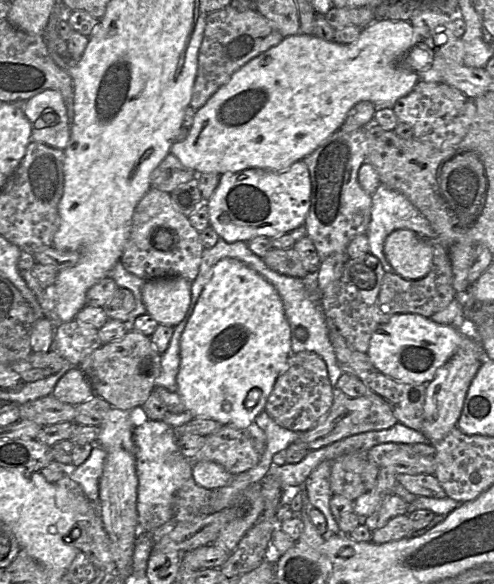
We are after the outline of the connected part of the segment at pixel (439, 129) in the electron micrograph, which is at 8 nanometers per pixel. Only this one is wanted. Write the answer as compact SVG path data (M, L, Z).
M419 81L408 95L399 98L393 110L399 122L411 126L415 139L438 149L447 149L460 143L476 113L473 99L458 89L443 83L424 81Z

